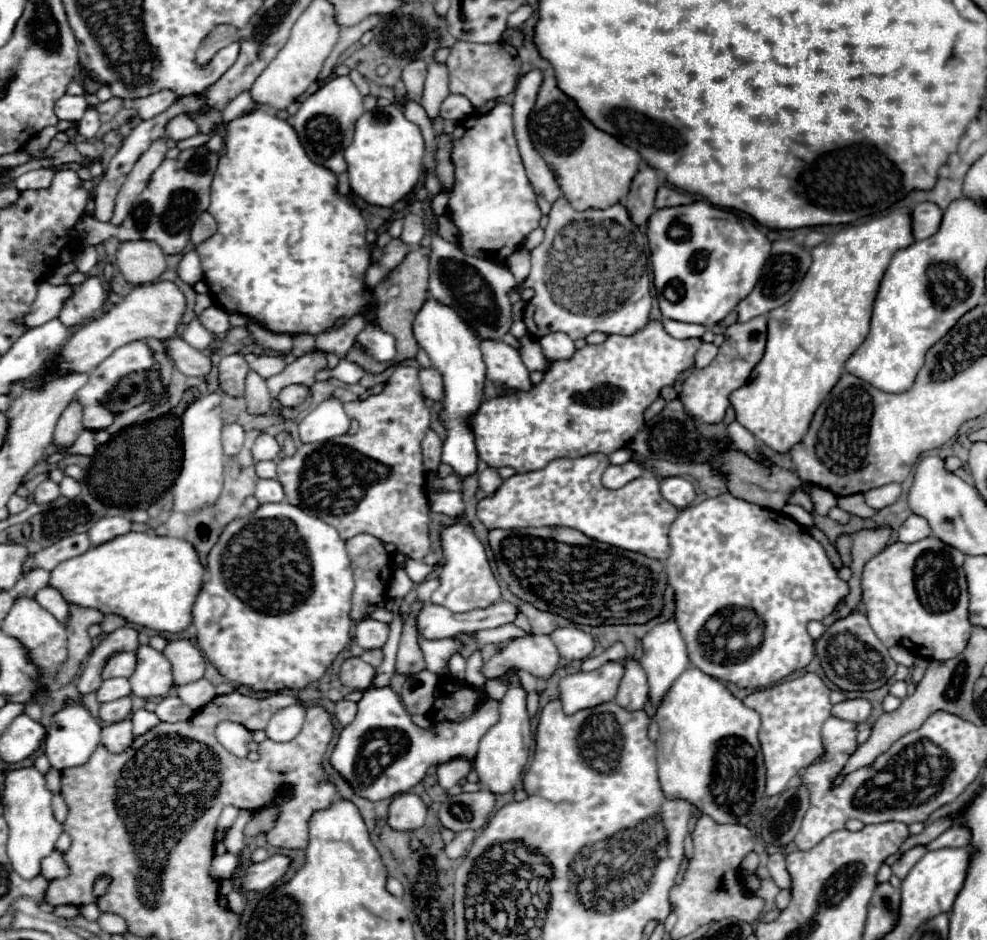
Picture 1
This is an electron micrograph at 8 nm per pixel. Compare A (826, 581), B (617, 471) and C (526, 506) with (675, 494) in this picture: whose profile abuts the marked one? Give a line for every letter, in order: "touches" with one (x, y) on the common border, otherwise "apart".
A: touches (687, 506)
B: apart
C: touches (665, 498)

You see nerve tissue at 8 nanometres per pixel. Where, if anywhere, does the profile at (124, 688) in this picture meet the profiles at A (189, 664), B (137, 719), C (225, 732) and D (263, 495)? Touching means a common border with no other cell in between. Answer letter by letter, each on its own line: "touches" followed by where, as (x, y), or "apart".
A: apart
B: apart
C: apart
D: apart

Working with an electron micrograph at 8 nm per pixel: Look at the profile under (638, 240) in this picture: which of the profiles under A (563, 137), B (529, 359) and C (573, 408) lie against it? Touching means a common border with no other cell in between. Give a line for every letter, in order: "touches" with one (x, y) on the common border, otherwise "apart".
A: touches (587, 208)
B: touches (531, 336)
C: touches (631, 334)

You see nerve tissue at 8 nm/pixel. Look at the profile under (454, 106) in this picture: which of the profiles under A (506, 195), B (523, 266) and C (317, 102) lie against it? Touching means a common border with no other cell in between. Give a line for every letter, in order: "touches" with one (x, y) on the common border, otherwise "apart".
A: touches (465, 118)
B: apart
C: apart

